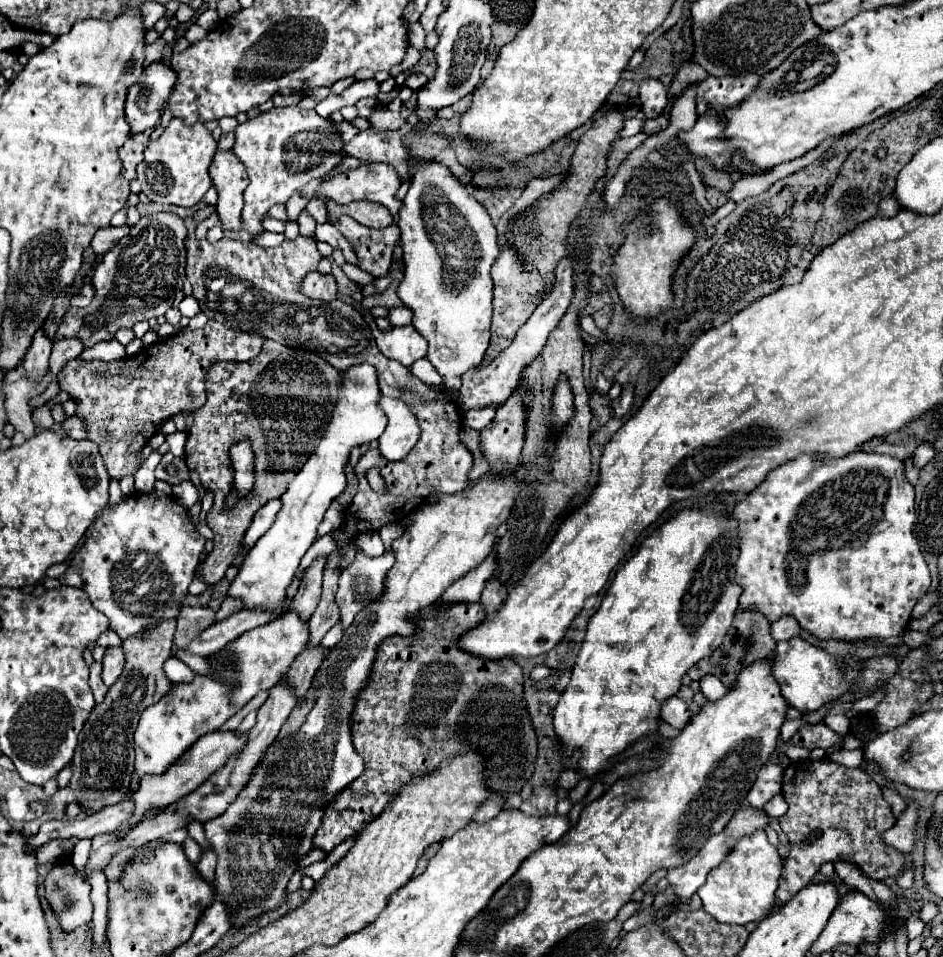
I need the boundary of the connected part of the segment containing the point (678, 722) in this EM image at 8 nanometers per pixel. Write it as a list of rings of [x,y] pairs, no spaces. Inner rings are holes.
[[[670,696],[670,698],[666,698],[666,702],[662,702],[660,716],[662,716],[668,724],[672,724],[674,728],[680,730],[680,728],[684,728],[684,724],[690,720],[692,712],[688,710],[688,706],[686,706],[684,700],[680,700],[678,696]]]

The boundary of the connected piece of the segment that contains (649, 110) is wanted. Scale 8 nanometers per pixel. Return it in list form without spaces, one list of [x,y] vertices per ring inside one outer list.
[[[644,80],[640,86],[640,102],[646,118],[658,118],[668,106],[668,90],[660,84],[660,80]]]

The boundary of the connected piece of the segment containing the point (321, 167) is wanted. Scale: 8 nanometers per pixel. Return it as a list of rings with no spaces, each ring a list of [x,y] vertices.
[[[274,106],[272,110],[236,126],[232,152],[244,162],[250,176],[250,184],[244,190],[242,220],[244,230],[252,240],[266,232],[262,220],[274,204],[288,202],[288,198],[310,180],[326,178],[346,158],[346,154],[340,152],[342,146],[342,134],[332,120],[318,116],[316,110],[302,110],[298,106]]]

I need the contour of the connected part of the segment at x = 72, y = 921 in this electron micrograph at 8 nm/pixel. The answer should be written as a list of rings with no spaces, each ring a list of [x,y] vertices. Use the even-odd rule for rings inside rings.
[[[58,862],[50,870],[46,878],[46,898],[66,932],[90,922],[90,884],[76,874],[76,868],[70,862]]]

